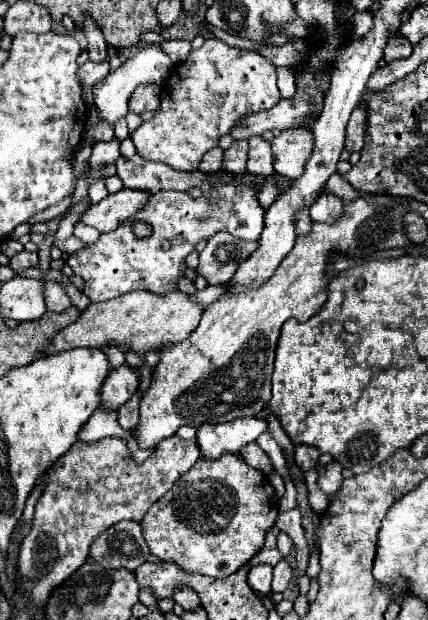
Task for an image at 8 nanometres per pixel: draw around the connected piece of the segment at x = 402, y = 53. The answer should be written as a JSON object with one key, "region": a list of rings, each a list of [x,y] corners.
{"region":[[[392,34],[386,44],[386,50],[384,50],[384,60],[394,62],[400,58],[408,58],[410,54],[412,54],[412,46],[408,44],[408,40],[400,40],[398,34]]]}

